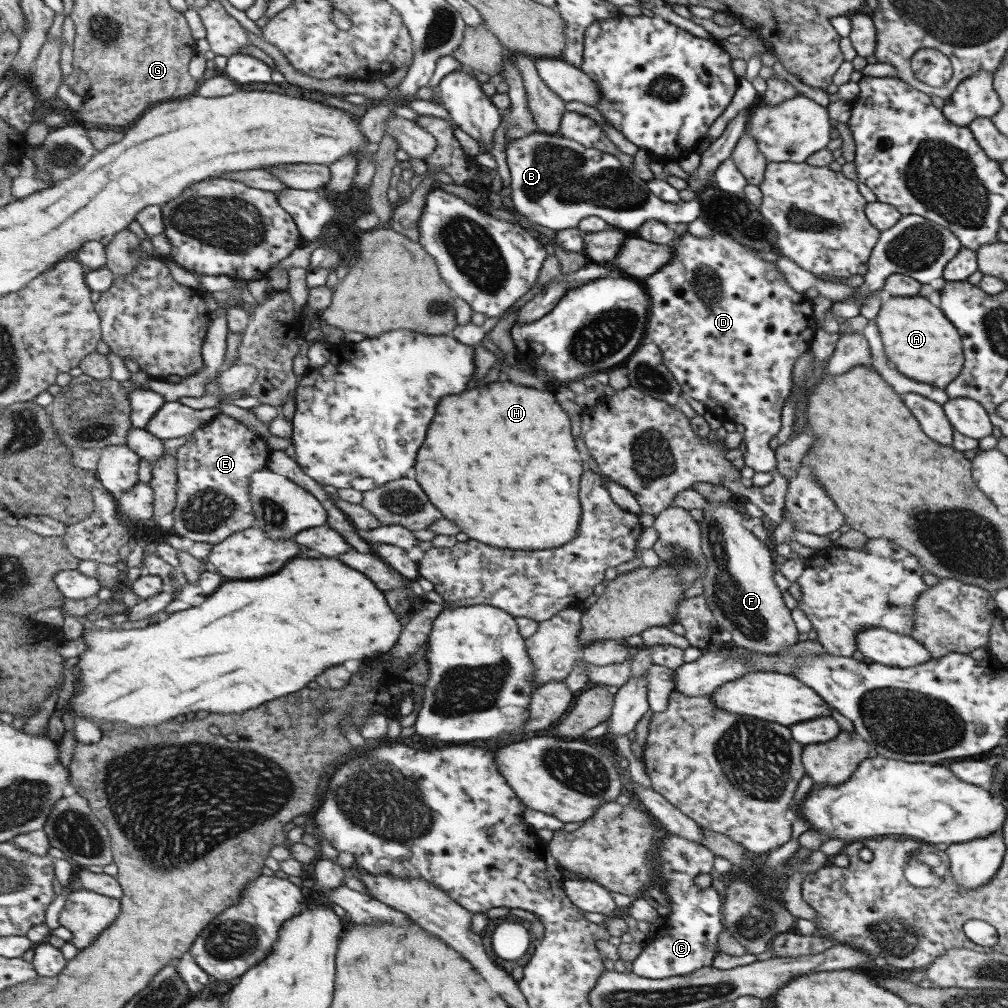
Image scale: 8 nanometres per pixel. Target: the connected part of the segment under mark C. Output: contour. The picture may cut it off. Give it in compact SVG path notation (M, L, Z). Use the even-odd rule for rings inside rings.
M666 832L657 842L650 859L658 880L661 880L660 890L671 908L671 912L666 915L670 923L664 935L657 939L649 938L649 942L641 947L641 952L633 959L631 972L641 978L661 980L712 966L713 957L719 951L716 940L722 927L719 910L723 904L711 885L701 889L695 885L693 878L698 874L707 874L714 868L714 854L705 846Z

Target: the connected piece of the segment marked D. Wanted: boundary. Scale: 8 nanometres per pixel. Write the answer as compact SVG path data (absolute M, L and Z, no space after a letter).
M688 232L681 234L679 238L674 238L671 243L673 248L673 256L671 260L661 266L657 272L651 276L642 279L642 284L647 293L648 301L648 317L644 328L645 340L650 340L661 352L663 365L672 374L675 382L679 384L680 390L687 396L701 402L703 404L708 419L715 423L732 422L744 426L745 434L745 454L743 462L745 467L751 468L754 472L772 472L776 468L776 459L774 458L774 450L772 450L767 442L773 438L779 430L779 415L783 401L790 394L792 387L792 368L797 362L797 358L810 349L811 338L817 328L811 309L811 300L806 298L803 293L793 292L789 288L789 284L783 280L782 274L776 269L773 262L765 262L761 260L759 252L747 250L745 246L737 244L731 236L727 234L713 233L709 238L695 238Z

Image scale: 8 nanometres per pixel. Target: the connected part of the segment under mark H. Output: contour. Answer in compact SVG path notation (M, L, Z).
M493 382L449 396L437 410L427 444L421 448L417 460L416 479L425 486L425 494L433 498L433 504L445 518L453 520L471 538L504 549L545 550L572 540L581 512L577 488L581 474L589 466L586 456L581 454L581 446L577 446L577 438L573 438L573 418L557 402L557 394L513 382Z

